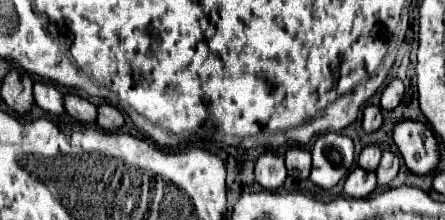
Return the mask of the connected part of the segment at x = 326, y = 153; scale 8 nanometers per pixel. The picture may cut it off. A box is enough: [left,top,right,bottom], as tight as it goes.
[310,133,354,189]

